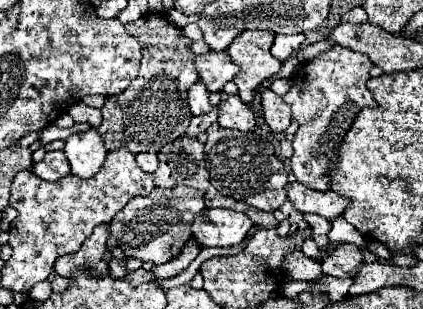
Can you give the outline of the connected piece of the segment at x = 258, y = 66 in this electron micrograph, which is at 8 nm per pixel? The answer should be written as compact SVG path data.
M248 30L230 44L228 54L234 64L240 66L240 72L234 76L238 86L238 96L250 104L254 98L254 88L266 78L274 76L280 70L280 60L270 54L276 34L270 30Z

